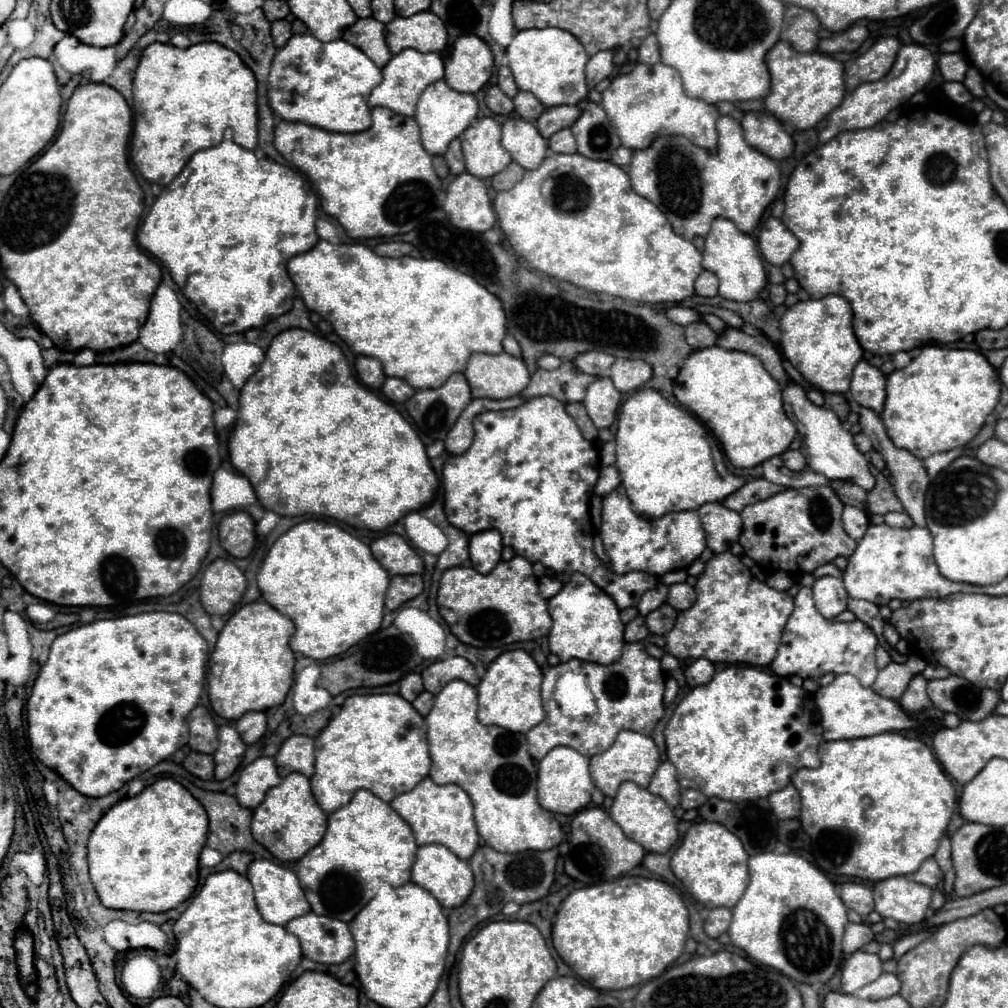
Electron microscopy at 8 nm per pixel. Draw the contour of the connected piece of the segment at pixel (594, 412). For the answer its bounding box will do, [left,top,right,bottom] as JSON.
[584,378,622,428]

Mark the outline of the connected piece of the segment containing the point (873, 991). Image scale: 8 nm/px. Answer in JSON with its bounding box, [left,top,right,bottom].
[854,974,900,1000]

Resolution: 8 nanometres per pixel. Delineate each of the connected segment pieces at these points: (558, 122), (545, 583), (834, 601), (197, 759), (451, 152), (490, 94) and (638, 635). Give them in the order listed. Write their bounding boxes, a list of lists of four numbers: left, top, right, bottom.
[[536,106,580,138],[540,576,562,600],[812,576,848,618],[182,752,214,780],[444,138,466,176],[486,86,514,114],[624,616,648,642]]

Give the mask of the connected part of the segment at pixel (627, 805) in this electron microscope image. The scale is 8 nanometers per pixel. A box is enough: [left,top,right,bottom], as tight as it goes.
[610,782,678,854]

